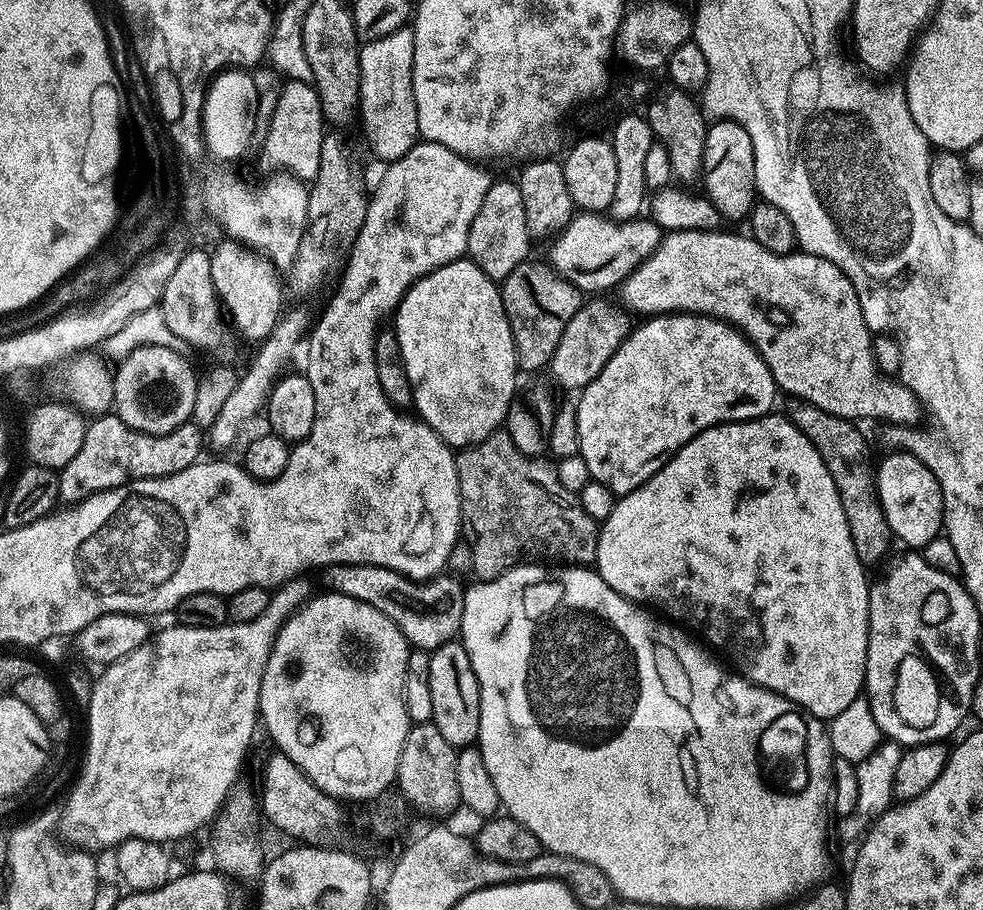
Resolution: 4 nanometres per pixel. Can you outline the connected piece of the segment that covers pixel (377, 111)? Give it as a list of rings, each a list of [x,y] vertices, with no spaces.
[[[405,26],[386,34],[386,38],[369,40],[360,49],[360,104],[358,114],[364,122],[364,134],[372,152],[383,162],[402,158],[421,139],[418,130],[418,106],[414,102],[414,38],[411,27]]]

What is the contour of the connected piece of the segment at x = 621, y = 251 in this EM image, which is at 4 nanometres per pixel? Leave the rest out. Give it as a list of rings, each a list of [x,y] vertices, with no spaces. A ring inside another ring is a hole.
[[[581,211],[560,232],[555,233],[552,245],[548,248],[547,263],[553,271],[566,278],[585,294],[604,294],[607,288],[615,289],[643,260],[660,244],[662,229],[651,218],[634,220],[613,220],[611,215],[599,212]]]

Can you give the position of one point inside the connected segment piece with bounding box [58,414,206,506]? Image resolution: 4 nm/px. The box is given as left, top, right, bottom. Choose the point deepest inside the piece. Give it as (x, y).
(112, 454)

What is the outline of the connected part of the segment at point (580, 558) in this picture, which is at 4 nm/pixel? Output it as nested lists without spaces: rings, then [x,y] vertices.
[[[505,430],[492,432],[481,444],[457,451],[455,457],[462,536],[472,551],[472,576],[477,581],[493,580],[525,562],[545,560],[564,566],[595,565],[600,537],[598,522],[582,510],[579,495],[558,482],[551,463],[543,464],[543,459],[522,455]]]

